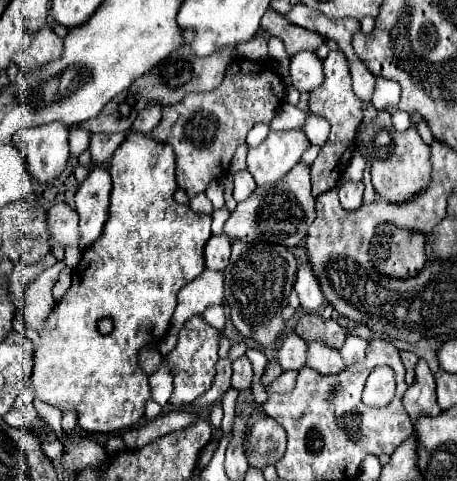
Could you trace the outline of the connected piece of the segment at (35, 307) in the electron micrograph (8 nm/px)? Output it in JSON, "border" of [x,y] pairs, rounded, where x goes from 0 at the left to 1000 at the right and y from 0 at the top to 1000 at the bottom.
{"border":[[[125,543],[123,551],[96,559],[61,597],[57,597],[57,672],[70,684],[88,684],[92,680],[92,663],[105,655],[105,642],[114,642],[118,634],[118,617],[114,617],[114,597],[127,580],[127,568],[140,559],[142,547]]]}

